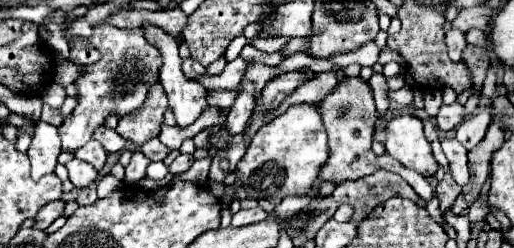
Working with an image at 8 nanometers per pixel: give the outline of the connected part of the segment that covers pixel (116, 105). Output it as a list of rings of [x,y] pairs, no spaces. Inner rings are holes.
[[[102,23],[92,27],[92,37],[88,37],[90,45],[100,51],[102,59],[82,67],[80,77],[74,81],[78,89],[78,105],[58,127],[62,137],[64,151],[76,151],[92,139],[92,133],[104,123],[108,115],[124,117],[144,103],[148,89],[158,83],[160,71],[160,51],[148,43],[144,37],[144,29],[116,29],[110,23]]]

